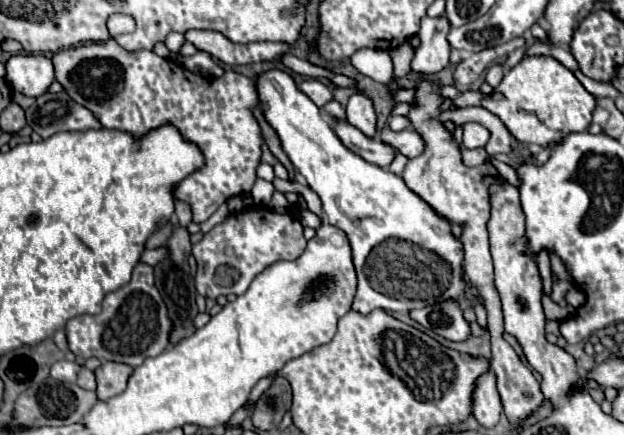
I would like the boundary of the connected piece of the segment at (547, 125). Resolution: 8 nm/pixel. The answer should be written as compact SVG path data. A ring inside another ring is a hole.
M531 55L521 59L513 69L505 73L501 85L487 97L479 99L479 93L465 93L463 89L457 89L453 85L437 87L437 93L445 99L451 99L455 107L481 105L489 109L505 123L505 127L517 141L541 147L547 147L551 145L551 141L559 141L569 133L587 131L595 109L595 97L565 65L547 55Z

